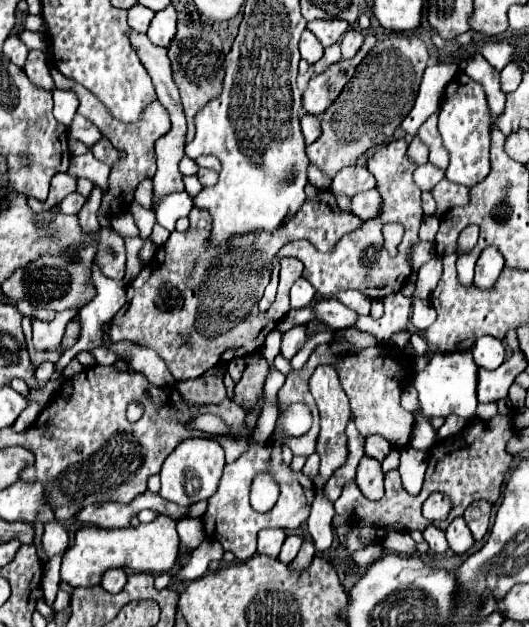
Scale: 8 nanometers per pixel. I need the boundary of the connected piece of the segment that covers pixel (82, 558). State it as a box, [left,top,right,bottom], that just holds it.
[60,517,178,587]

